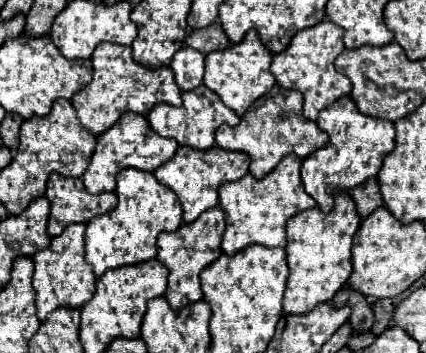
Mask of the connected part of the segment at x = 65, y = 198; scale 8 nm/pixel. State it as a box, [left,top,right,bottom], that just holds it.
[45,174,117,236]

